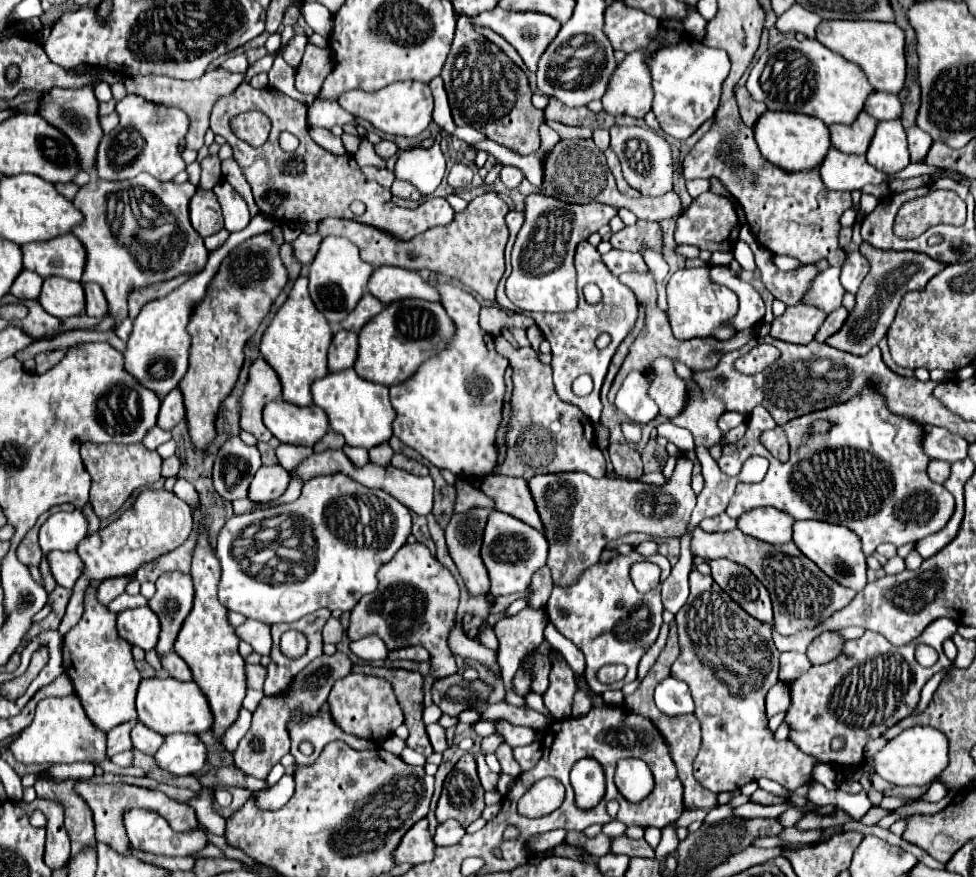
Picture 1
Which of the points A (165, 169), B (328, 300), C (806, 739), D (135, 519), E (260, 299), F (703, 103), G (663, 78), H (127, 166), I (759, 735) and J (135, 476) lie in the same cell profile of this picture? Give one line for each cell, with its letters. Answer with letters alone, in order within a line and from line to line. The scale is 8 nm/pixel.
A H
B
C
D
E
F G
I
J

